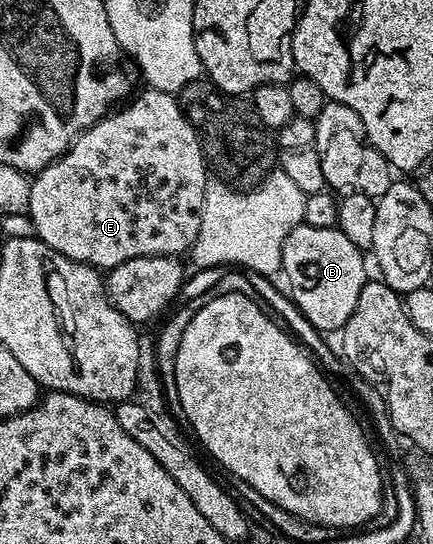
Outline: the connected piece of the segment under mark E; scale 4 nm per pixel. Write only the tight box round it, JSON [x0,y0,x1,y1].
[29,88,208,271]

